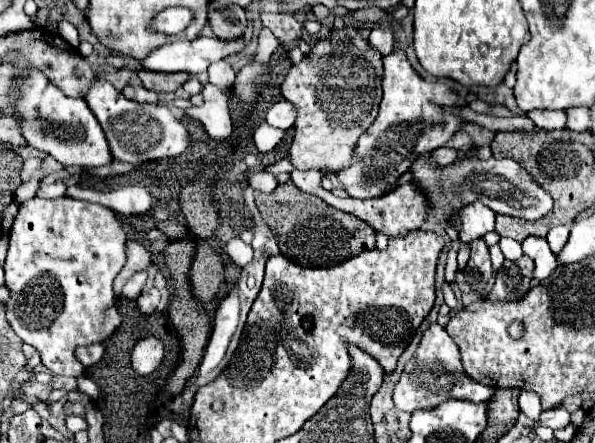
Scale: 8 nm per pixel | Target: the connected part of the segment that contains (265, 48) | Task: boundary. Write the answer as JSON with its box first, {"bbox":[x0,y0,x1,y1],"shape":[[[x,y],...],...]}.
{"bbox":[252,26,278,64],"shape":[[[263,26],[258,37],[259,39],[263,39],[264,42],[258,42],[258,48],[256,48],[256,54],[254,54],[254,60],[252,62],[258,62],[258,64],[264,64],[264,62],[268,62],[270,60],[270,56],[272,56],[272,52],[276,50],[276,46],[278,46],[278,40],[274,38],[274,34],[270,32],[270,29]]]}

